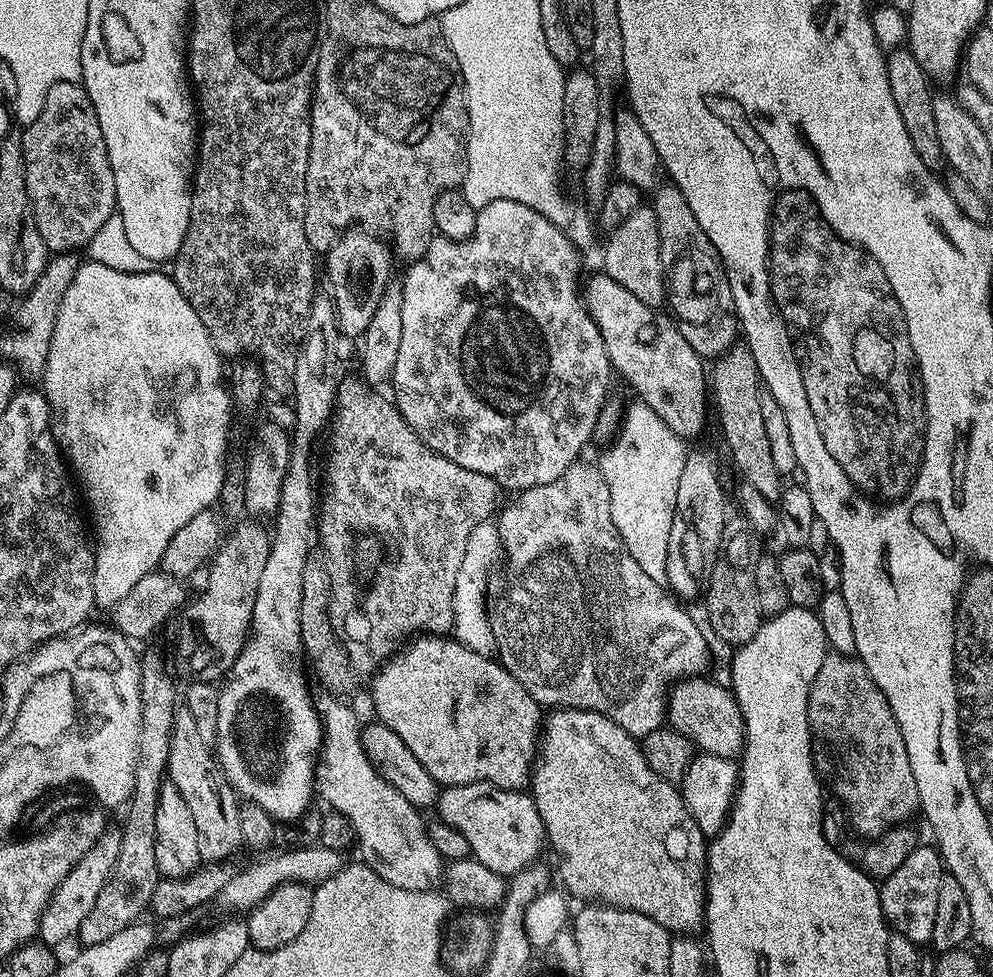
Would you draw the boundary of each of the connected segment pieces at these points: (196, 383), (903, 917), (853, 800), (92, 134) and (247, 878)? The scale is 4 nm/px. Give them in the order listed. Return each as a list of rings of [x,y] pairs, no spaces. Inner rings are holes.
[[[89,259],[87,262],[81,263],[79,270],[76,271],[74,278],[70,281],[70,286],[66,286],[66,295],[62,297],[62,306],[58,306],[58,318],[54,322],[54,338],[50,338],[50,354],[46,358],[42,383],[44,383],[42,385],[44,397],[48,403],[48,408],[52,411],[52,436],[56,440],[56,445],[60,447],[65,461],[70,465],[70,472],[75,483],[82,489],[87,511],[88,508],[92,511],[92,520],[90,516],[91,527],[92,524],[96,527],[96,540],[94,536],[94,551],[96,553],[96,561],[94,562],[94,598],[99,607],[102,606],[105,610],[111,610],[116,607],[118,602],[122,602],[122,598],[126,598],[126,594],[130,594],[130,590],[134,590],[134,586],[138,586],[138,578],[146,578],[146,574],[155,572],[160,568],[160,560],[164,557],[166,546],[170,546],[170,538],[174,538],[174,534],[178,534],[178,530],[182,530],[182,526],[186,526],[186,522],[190,522],[190,518],[194,518],[194,514],[209,511],[213,507],[212,503],[215,505],[220,499],[226,465],[230,460],[230,457],[228,457],[228,435],[232,432],[232,408],[234,409],[232,394],[229,385],[226,383],[226,364],[220,355],[220,351],[212,345],[212,339],[202,322],[202,318],[198,318],[194,306],[190,306],[190,302],[184,297],[182,290],[178,290],[175,280],[172,279],[167,271],[123,272],[122,270],[110,270],[110,266],[102,266],[98,262]]]
[[[917,846],[880,885],[880,902],[885,922],[892,932],[910,938],[918,946],[929,943],[934,934],[934,917],[938,914],[938,889],[942,886],[942,878],[946,875],[943,860],[935,847]]]
[[[829,651],[822,662],[822,670],[812,683],[808,699],[808,721],[813,737],[818,741],[818,756],[821,761],[833,760],[836,773],[832,776],[832,792],[848,807],[848,820],[857,837],[875,838],[892,828],[907,825],[920,807],[918,782],[914,782],[914,770],[910,770],[910,758],[906,754],[906,742],[902,742],[902,730],[890,710],[890,702],[878,690],[874,678],[855,655]]]
[[[58,82],[46,94],[46,102],[34,118],[34,122],[23,129],[22,154],[24,155],[24,165],[26,166],[26,194],[32,203],[32,213],[36,219],[36,229],[38,234],[42,234],[42,242],[46,242],[49,253],[59,254],[61,252],[76,252],[87,249],[88,243],[102,230],[102,225],[106,223],[106,218],[117,215],[116,210],[116,187],[114,186],[114,170],[110,166],[110,158],[106,154],[106,138],[102,138],[102,126],[98,126],[98,114],[94,114],[94,102],[90,102],[88,91],[80,82]]]
[[[311,844],[308,848],[290,848],[280,850],[277,856],[268,856],[246,868],[235,871],[216,895],[215,903],[221,904],[228,914],[247,914],[257,908],[279,884],[307,884],[315,886],[323,880],[336,877],[338,870],[344,867],[345,857],[338,850],[326,850],[321,844]]]

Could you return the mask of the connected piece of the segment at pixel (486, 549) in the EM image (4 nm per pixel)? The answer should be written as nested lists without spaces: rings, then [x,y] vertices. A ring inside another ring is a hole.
[[[492,522],[478,525],[466,542],[466,554],[462,558],[462,567],[458,569],[458,582],[454,586],[454,622],[452,623],[454,638],[462,646],[483,656],[492,656],[496,651],[494,634],[490,630],[488,621],[486,593],[489,591],[488,571],[495,564],[497,567],[501,556],[502,549],[497,525]],[[484,591],[486,591],[485,596]]]

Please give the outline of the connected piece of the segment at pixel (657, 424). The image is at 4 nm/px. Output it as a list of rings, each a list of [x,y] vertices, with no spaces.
[[[632,402],[629,408],[622,412],[622,423],[611,441],[612,448],[604,452],[604,464],[602,471],[606,482],[610,486],[610,514],[614,518],[614,526],[618,526],[618,534],[622,534],[622,542],[626,550],[642,566],[654,582],[667,585],[666,558],[668,549],[672,547],[672,523],[674,522],[674,502],[678,498],[678,482],[682,478],[682,466],[686,455],[685,441],[650,406],[639,402]]]

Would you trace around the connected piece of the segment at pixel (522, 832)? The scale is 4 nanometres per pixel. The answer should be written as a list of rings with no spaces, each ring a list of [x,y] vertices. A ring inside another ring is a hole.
[[[454,784],[441,791],[439,808],[439,819],[454,826],[454,830],[462,830],[462,834],[466,834],[466,842],[470,842],[470,850],[474,859],[502,877],[511,878],[529,864],[537,863],[541,859],[540,851],[546,848],[544,823],[536,809],[536,801],[527,791],[499,788],[493,784]]]

